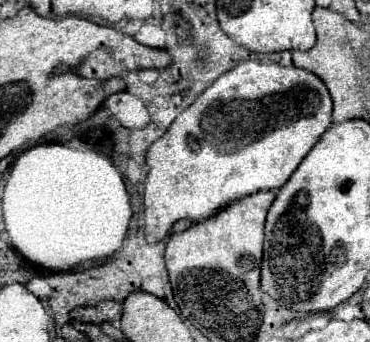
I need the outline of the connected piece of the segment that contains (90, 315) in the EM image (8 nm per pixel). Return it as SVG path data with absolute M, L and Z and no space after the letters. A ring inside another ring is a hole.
M99 299L93 307L79 307L71 311L73 319L81 319L87 323L101 323L101 321L121 321L123 307L115 299Z

